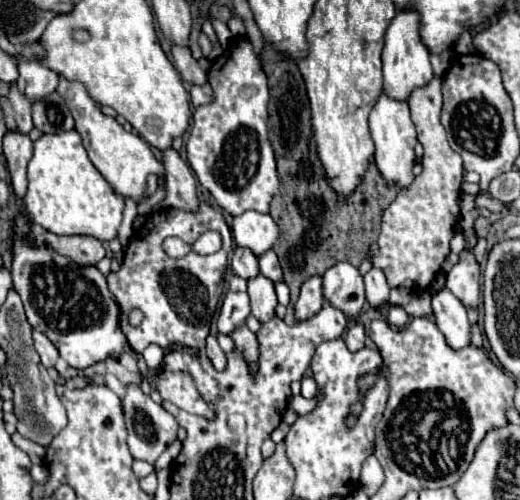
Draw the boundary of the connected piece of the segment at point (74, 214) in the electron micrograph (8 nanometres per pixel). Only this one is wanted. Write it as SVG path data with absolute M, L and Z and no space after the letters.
M75 129L65 133L45 133L35 141L27 179L29 187L23 201L33 223L55 235L91 235L99 241L117 237L123 197L113 193L111 185L89 161L81 135Z

